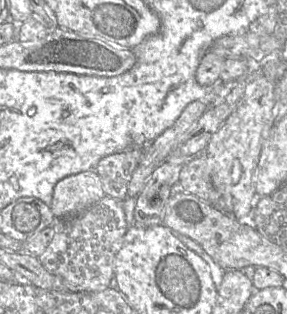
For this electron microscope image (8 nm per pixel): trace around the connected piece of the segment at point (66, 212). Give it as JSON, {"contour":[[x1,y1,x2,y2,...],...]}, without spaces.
{"contour":[[95,170,67,176,54,187,50,208,57,219,81,215,105,196]]}

